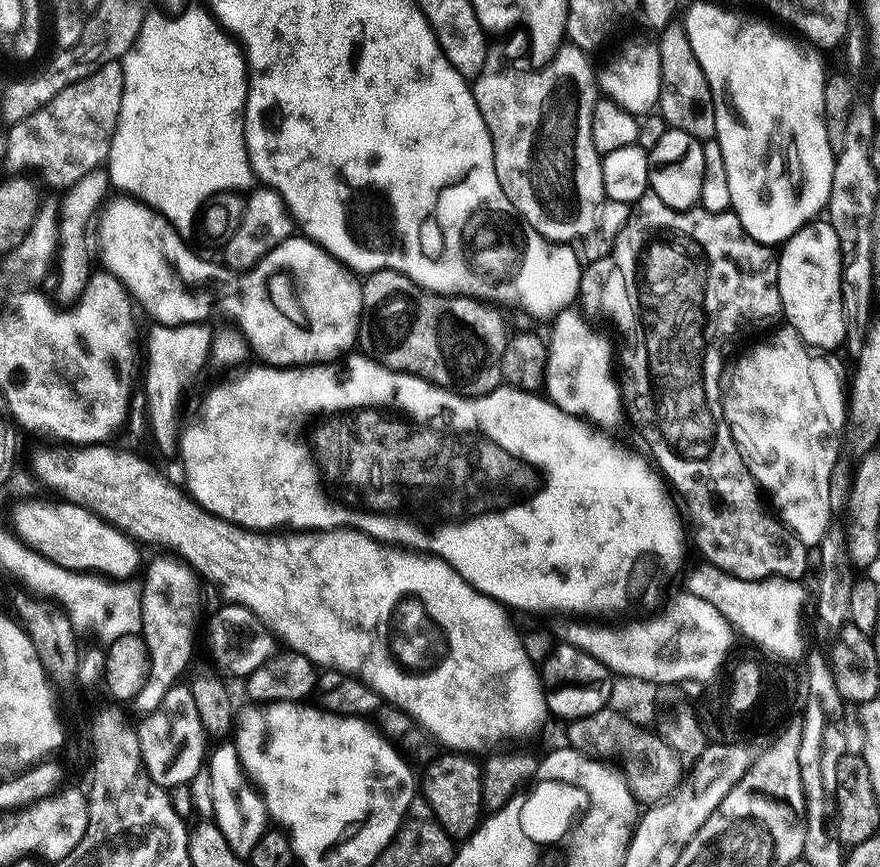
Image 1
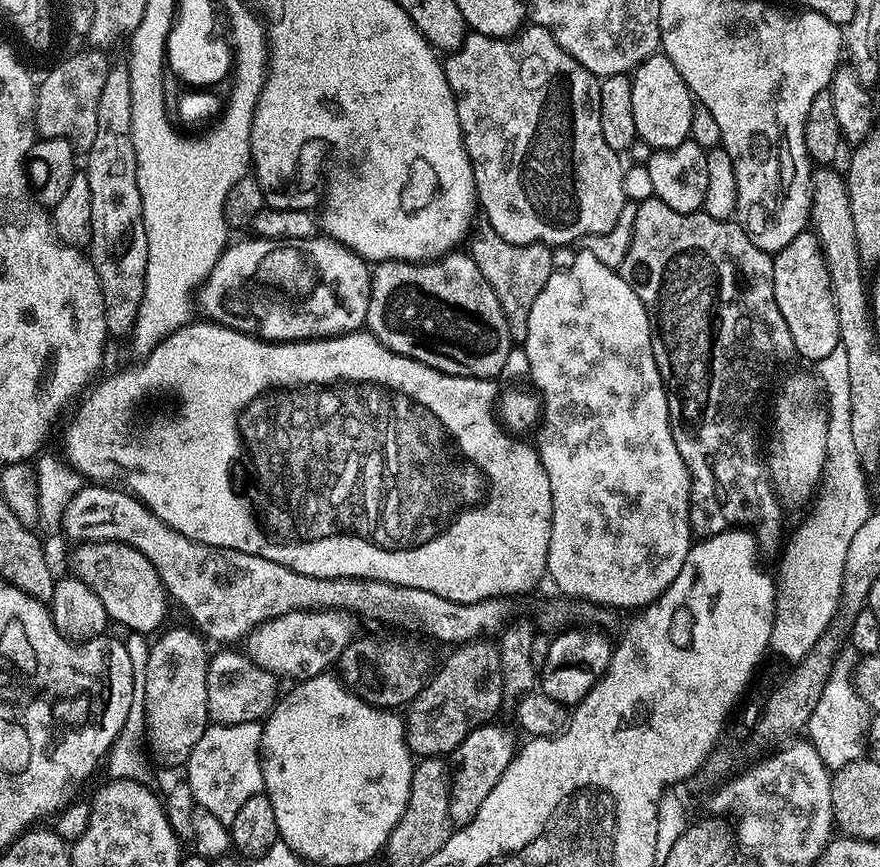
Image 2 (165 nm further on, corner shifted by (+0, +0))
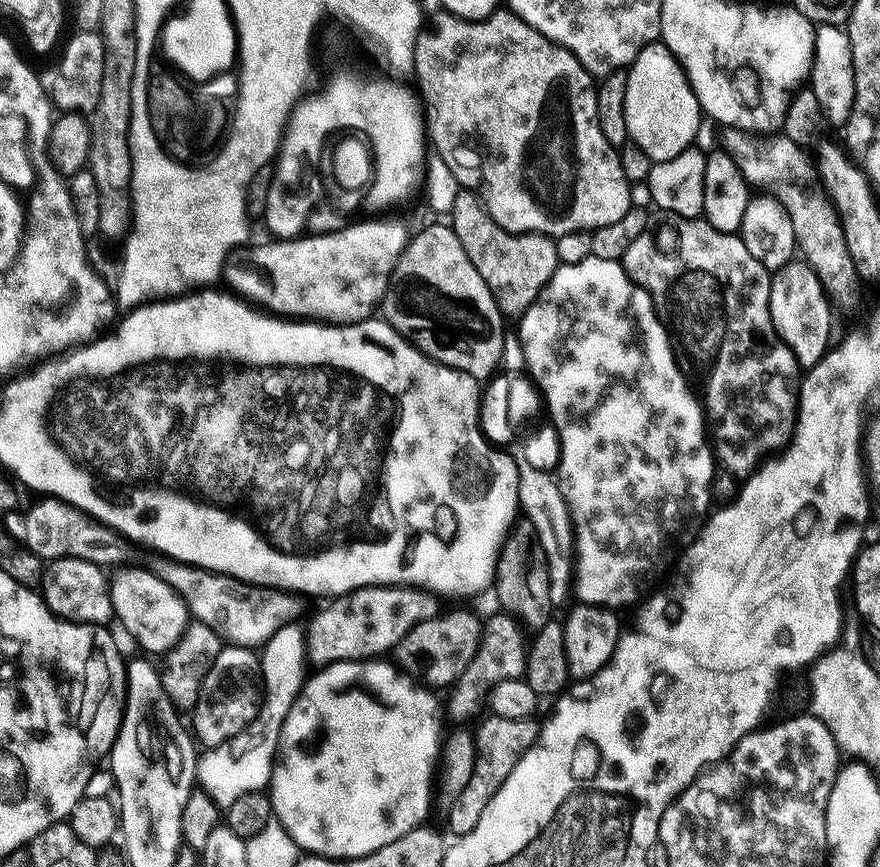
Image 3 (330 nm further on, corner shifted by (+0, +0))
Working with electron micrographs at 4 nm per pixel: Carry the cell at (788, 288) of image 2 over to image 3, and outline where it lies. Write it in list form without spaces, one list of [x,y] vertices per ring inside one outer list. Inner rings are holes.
[[[793,258],[772,272],[770,318],[782,342],[790,346],[801,369],[807,370],[814,367],[823,358],[825,352],[829,351],[827,338],[833,317],[834,308],[829,303],[818,274],[803,259]]]

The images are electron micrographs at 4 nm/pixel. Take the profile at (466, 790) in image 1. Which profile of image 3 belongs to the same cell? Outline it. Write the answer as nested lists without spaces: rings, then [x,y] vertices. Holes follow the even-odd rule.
[[[495,714],[489,717],[489,720],[481,719],[475,725],[477,728],[474,728],[476,757],[474,758],[474,770],[470,774],[470,782],[466,782],[462,794],[458,794],[458,798],[454,798],[452,805],[446,809],[448,828],[453,832],[451,835],[456,838],[470,834],[470,830],[478,826],[478,818],[482,818],[482,810],[490,806],[490,798],[498,794],[502,782],[510,778],[510,770],[514,770],[521,756],[529,752],[538,740],[538,724],[535,719],[511,720]]]

